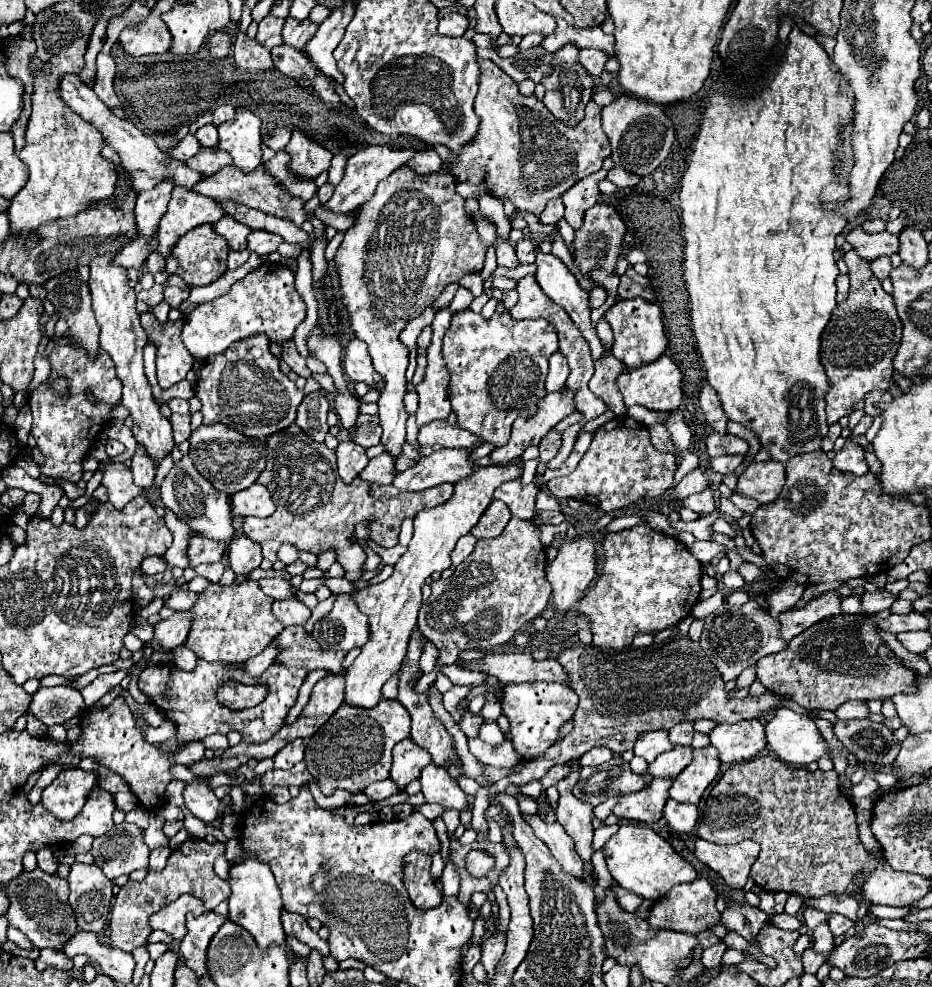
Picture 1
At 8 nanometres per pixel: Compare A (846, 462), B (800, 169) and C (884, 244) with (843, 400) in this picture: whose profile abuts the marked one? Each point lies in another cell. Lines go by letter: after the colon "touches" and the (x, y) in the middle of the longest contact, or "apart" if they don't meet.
A: apart
B: touches (824, 366)
C: touches (860, 256)

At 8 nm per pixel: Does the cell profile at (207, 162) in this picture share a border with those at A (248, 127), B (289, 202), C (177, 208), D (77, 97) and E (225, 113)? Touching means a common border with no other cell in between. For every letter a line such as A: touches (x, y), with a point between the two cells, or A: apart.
A: touches (226, 152)
B: touches (216, 171)
C: apart
D: touches (192, 168)
E: apart

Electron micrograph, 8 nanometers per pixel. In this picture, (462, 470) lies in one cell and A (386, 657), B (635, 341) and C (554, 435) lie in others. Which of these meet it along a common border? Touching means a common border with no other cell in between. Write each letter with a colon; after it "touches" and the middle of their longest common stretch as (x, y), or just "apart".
A: touches (466, 476)
B: apart
C: apart

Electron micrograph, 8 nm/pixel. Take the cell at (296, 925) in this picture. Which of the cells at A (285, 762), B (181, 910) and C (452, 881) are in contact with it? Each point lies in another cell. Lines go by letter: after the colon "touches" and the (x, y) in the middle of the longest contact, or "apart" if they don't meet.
A: apart
B: apart
C: apart

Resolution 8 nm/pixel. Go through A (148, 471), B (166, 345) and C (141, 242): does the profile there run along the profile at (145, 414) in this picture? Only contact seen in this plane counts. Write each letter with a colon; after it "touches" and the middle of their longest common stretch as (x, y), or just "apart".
A: touches (148, 454)
B: touches (143, 327)
C: touches (116, 264)

